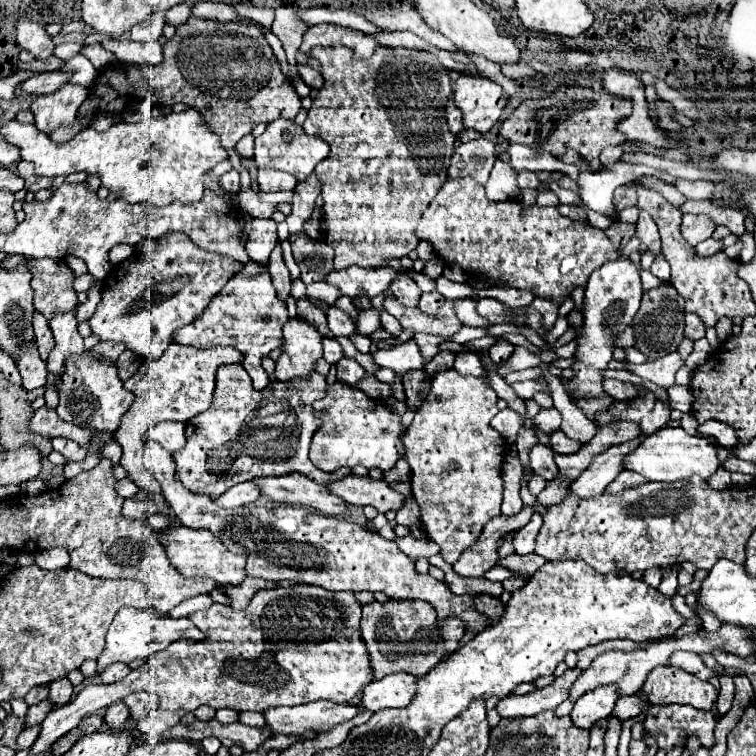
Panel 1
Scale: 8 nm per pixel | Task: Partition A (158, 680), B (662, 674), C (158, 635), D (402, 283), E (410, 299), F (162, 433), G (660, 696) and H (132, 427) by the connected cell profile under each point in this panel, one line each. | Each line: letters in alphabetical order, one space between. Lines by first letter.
A
B G
C
D E
F
H

